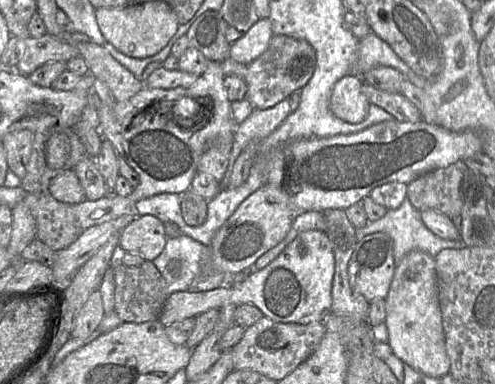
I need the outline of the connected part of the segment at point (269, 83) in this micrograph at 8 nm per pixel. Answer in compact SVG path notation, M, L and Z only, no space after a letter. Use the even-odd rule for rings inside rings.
M274 34L266 50L247 65L247 74L243 78L247 84L246 98L254 109L267 109L284 98L290 96L295 90L302 88L311 78L316 67L316 51L305 40L283 34Z

